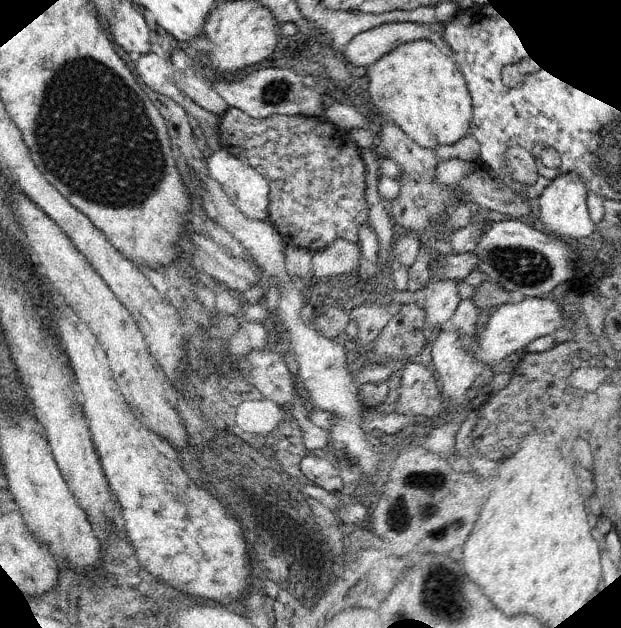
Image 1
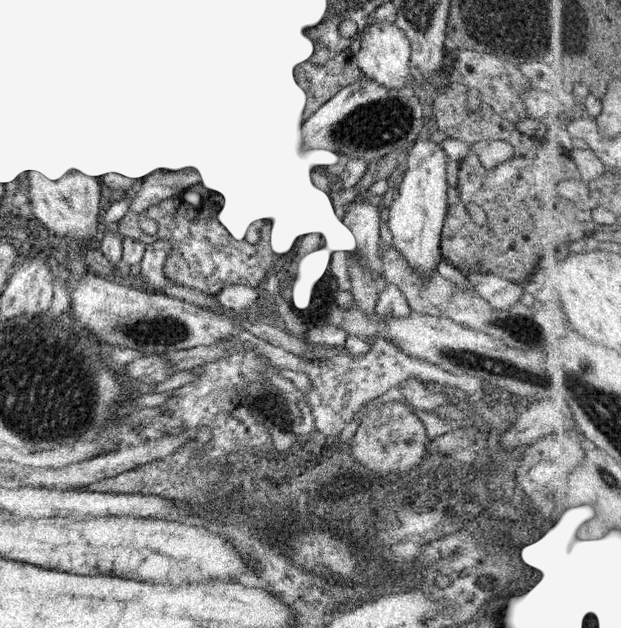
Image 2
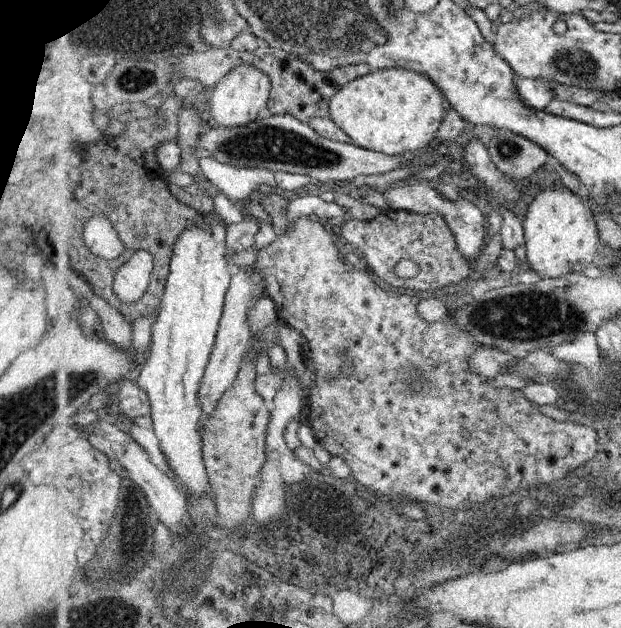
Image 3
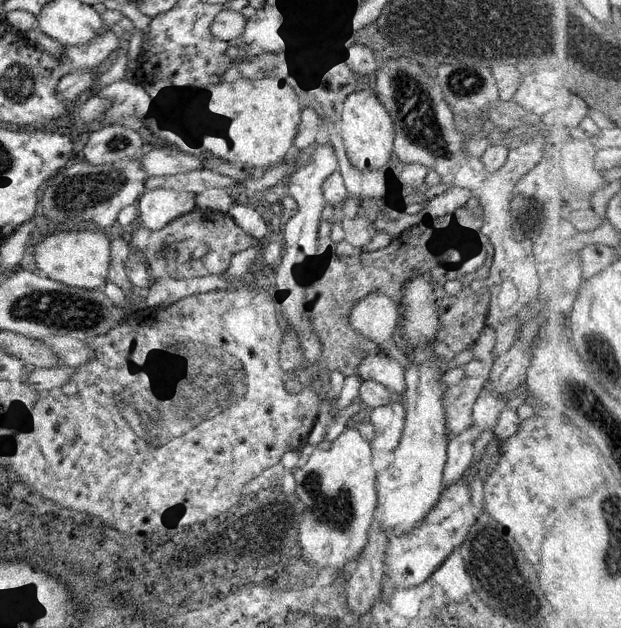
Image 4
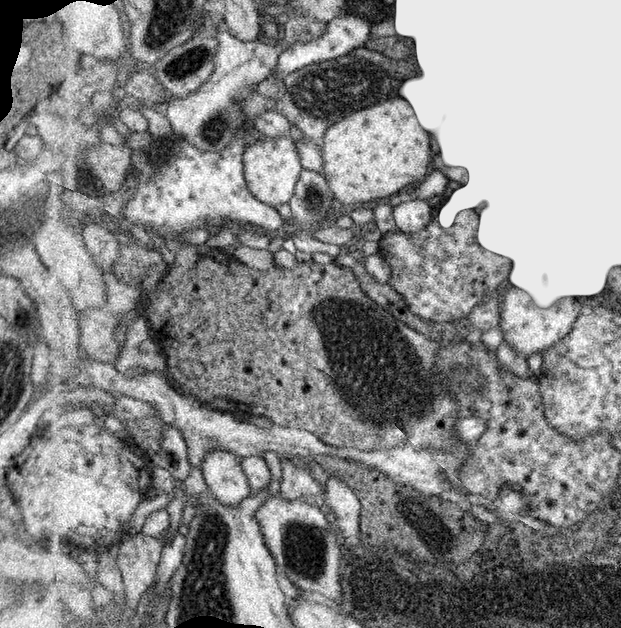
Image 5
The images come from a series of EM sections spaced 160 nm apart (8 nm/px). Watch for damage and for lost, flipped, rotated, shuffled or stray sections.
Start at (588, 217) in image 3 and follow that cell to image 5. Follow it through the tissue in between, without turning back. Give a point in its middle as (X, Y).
(537, 314)

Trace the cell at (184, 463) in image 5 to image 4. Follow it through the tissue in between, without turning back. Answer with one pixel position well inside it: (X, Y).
(458, 400)

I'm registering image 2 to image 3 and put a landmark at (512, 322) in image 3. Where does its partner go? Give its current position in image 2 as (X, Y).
(115, 325)

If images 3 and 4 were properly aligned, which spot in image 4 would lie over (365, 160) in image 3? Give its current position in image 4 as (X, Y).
(261, 161)

